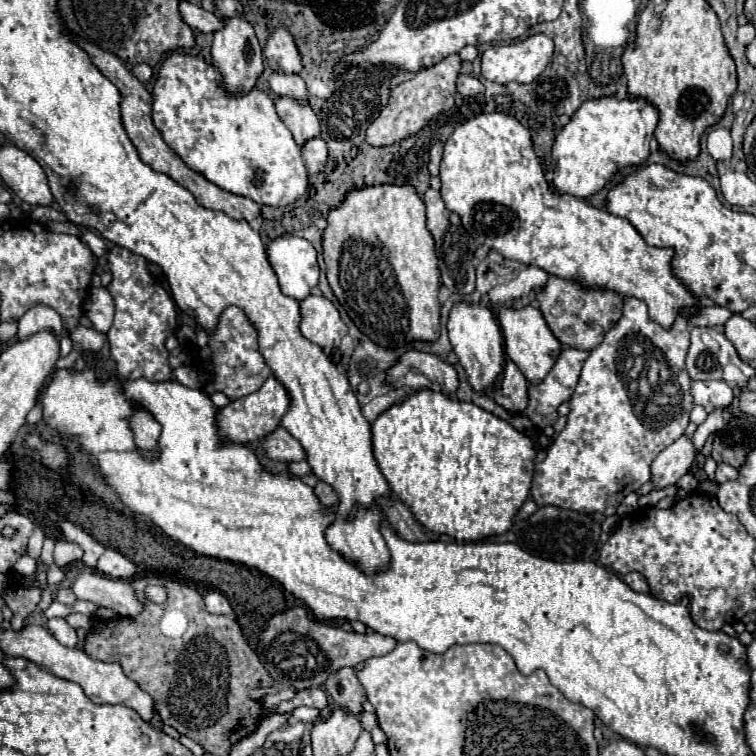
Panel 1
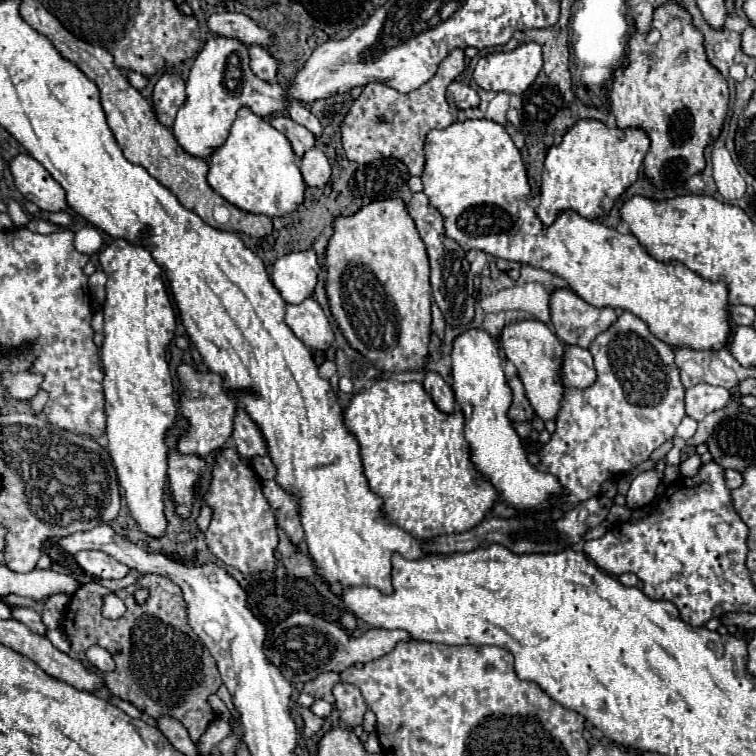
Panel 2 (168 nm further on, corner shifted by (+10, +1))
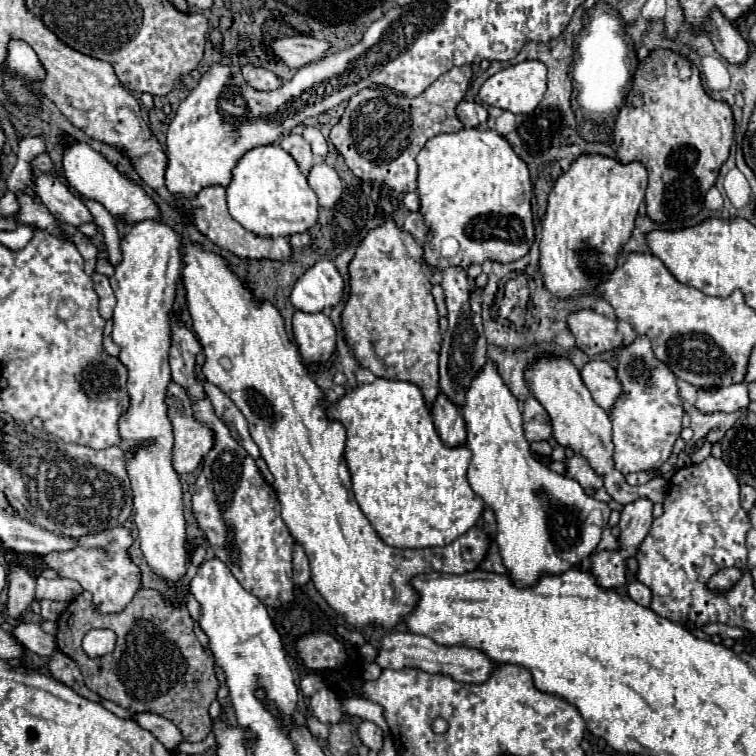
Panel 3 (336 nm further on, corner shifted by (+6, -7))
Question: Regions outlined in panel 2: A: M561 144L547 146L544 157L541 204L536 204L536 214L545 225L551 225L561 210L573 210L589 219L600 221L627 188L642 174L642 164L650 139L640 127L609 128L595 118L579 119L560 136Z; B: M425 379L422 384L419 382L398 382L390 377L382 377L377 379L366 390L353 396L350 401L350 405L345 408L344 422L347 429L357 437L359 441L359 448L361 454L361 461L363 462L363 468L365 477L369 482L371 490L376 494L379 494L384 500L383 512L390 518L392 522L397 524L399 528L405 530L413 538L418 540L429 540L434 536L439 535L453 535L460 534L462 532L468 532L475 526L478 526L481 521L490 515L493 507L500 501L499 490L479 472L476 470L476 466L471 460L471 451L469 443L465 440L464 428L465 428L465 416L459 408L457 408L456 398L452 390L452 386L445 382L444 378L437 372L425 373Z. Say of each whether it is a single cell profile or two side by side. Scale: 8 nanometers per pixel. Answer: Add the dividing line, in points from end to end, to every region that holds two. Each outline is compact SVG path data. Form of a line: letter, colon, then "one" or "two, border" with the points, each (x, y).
A: one
B: two, border (422, 384), (424, 391), (442, 411), (449, 412), (456, 408)

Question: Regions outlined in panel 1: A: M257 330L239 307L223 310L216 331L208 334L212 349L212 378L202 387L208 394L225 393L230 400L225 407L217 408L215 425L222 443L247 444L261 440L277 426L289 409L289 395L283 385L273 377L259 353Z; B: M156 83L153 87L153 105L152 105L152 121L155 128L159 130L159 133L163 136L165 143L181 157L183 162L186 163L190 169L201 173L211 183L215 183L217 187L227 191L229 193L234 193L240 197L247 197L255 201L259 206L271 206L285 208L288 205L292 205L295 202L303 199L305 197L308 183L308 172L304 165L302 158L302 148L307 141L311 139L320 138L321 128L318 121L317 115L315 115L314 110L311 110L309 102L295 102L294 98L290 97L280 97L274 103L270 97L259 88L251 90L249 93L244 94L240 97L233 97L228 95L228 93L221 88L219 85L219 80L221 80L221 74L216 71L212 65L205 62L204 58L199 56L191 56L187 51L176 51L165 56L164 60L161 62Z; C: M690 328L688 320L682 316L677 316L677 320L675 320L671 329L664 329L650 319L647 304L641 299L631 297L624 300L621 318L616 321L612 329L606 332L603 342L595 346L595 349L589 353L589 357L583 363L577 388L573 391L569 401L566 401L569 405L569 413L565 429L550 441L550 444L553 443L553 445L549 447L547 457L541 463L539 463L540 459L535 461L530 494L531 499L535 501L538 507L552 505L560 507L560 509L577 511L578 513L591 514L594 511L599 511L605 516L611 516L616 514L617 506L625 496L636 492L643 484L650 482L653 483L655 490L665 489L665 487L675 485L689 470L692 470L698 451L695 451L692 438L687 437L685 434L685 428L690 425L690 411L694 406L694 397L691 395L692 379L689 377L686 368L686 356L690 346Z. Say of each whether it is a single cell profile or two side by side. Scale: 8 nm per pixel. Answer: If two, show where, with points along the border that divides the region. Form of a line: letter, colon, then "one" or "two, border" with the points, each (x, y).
A: two, border (271, 375), (257, 390), (230, 400)
B: two, border (274, 103), (278, 118), (301, 148)
C: two, border (684, 434), (665, 446), (651, 461), (649, 466), (650, 481)

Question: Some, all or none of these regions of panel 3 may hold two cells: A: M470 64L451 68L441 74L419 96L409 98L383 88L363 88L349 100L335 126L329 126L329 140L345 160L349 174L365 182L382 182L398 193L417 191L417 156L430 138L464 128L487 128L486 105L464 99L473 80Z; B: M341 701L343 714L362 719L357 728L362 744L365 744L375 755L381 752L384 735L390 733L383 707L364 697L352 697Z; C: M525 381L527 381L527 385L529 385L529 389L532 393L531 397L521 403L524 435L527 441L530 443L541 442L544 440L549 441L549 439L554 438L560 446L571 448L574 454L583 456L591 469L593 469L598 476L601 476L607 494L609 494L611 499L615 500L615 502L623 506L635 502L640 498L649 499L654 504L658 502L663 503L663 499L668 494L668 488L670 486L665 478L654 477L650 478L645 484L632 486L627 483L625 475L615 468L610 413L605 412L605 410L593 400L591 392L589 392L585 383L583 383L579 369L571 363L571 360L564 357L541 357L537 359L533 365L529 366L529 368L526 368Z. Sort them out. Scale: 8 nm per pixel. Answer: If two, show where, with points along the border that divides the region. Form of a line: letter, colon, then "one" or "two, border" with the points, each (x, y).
A: two, border (463, 98), (456, 106), (455, 113), (464, 127)
B: two, border (362, 720), (369, 719), (376, 723), (384, 734)
C: two, border (532, 394), (550, 418), (553, 437)

